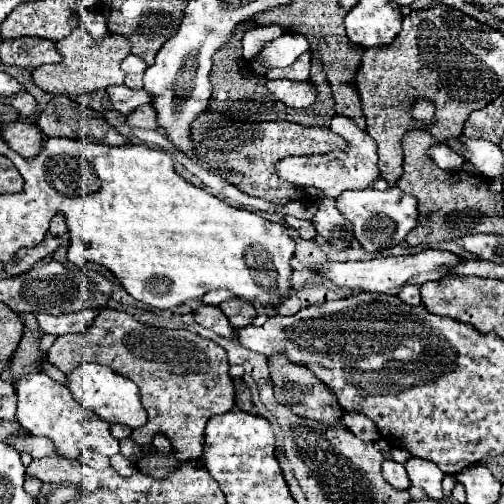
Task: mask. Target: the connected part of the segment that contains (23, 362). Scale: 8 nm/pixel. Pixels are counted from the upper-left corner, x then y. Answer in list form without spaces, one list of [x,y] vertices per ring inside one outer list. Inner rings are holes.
[[[20,315],[24,321],[24,337],[16,349],[16,355],[10,363],[10,375],[12,375],[12,383],[16,383],[18,379],[30,375],[30,373],[40,373],[42,371],[42,363],[46,361],[46,353],[40,351],[40,339],[44,337],[44,333],[40,331],[40,325],[36,321],[34,315]]]

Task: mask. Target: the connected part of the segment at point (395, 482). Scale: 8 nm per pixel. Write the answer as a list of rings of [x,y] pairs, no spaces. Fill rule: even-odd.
[[[386,459],[384,461],[382,475],[396,489],[408,489],[410,487],[410,479],[408,479],[408,473],[406,473],[404,465],[400,465],[400,463],[392,461],[392,459]]]

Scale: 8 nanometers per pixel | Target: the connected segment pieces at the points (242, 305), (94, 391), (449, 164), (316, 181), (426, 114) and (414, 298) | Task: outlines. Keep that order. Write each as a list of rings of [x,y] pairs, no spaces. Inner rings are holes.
[[[238,297],[228,299],[228,301],[222,301],[218,307],[220,307],[222,313],[228,317],[230,325],[236,327],[236,329],[250,325],[250,323],[254,321],[254,317],[256,317],[254,305],[248,303],[248,301],[242,301],[242,299],[238,299]]]
[[[88,363],[76,367],[74,373],[68,373],[68,389],[74,393],[74,397],[80,401],[80,405],[86,411],[96,413],[100,419],[108,423],[124,423],[128,427],[142,427],[148,421],[148,413],[140,403],[140,393],[134,381],[126,379],[124,375],[118,375],[104,365]]]
[[[434,143],[432,149],[426,151],[426,155],[432,157],[434,165],[444,171],[460,171],[464,165],[464,159],[456,151],[448,149],[446,143]]]
[[[336,115],[330,123],[330,129],[344,137],[348,141],[346,151],[332,151],[328,155],[312,155],[312,157],[286,157],[276,163],[278,177],[302,187],[316,187],[324,191],[326,197],[338,197],[346,189],[366,189],[370,187],[378,177],[378,153],[376,153],[376,143],[366,131],[360,131],[354,121],[348,121],[342,115]]]
[[[416,101],[416,105],[412,107],[412,115],[418,119],[418,121],[424,121],[424,123],[432,123],[434,119],[434,105],[430,101]]]
[[[406,285],[400,293],[398,293],[398,297],[406,303],[406,305],[420,305],[422,301],[420,301],[420,287],[416,287],[416,285]]]

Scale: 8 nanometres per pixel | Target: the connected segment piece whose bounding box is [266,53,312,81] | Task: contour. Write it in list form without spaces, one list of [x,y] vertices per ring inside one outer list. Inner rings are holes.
[[[304,53],[304,57],[298,57],[292,67],[284,69],[270,69],[266,73],[266,79],[292,79],[292,81],[308,81],[310,75],[310,53]]]

